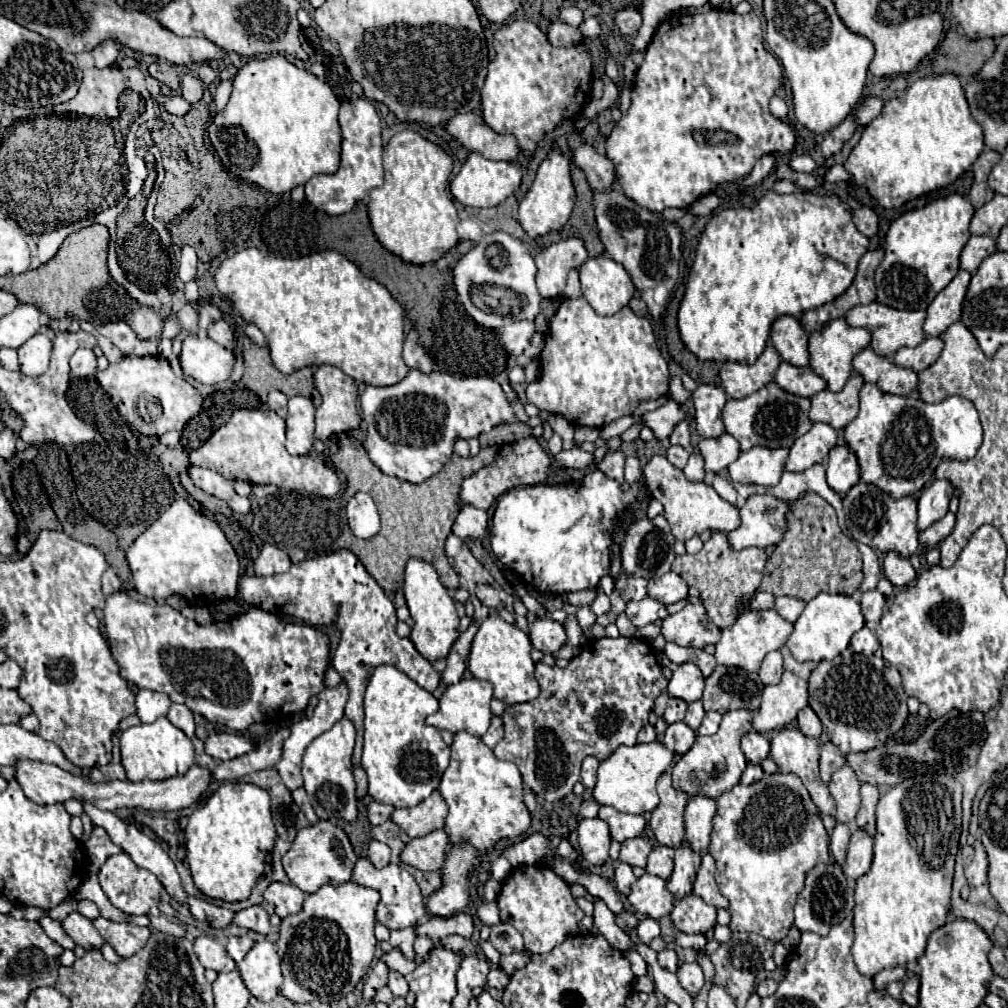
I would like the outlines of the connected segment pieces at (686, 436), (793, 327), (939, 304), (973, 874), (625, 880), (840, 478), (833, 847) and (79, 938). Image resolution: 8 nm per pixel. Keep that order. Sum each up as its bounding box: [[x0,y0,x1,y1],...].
[[669,404,691,450],[771,316,809,366],[923,270,971,336],[965,838,989,886],[613,862,637,896],[827,446,859,494],[829,824,851,864],[63,912,105,950]]

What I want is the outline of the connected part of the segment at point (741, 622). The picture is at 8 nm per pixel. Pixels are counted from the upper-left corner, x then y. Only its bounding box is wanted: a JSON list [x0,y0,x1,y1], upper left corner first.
[715,610,793,672]

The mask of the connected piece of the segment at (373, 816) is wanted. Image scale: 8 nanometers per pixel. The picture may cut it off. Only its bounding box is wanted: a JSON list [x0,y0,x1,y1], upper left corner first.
[367,802,395,826]

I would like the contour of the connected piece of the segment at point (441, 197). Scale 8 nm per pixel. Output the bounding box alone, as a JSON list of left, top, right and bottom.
[368,130,459,264]

